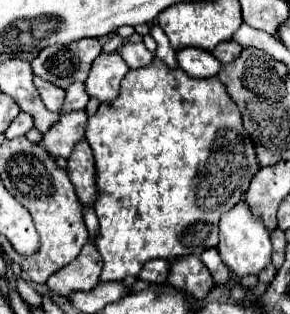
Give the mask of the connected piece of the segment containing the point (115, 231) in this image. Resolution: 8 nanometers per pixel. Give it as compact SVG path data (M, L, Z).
M155 59L149 67L135 69L125 75L125 79L121 81L119 97L107 105L99 105L97 113L93 117L89 117L89 121L85 125L85 139L89 141L89 145L93 149L93 157L95 157L95 185L97 185L95 213L99 219L95 247L103 261L103 271L101 271L99 281L123 281L125 277L137 277L139 271L143 269L143 265L151 259L159 259L159 257L173 259L173 257L183 257L183 255L195 255L199 251L203 253L205 249L215 247L217 233L219 233L217 223L219 223L221 213L225 213L237 201L243 199L253 175L259 171L259 163L255 159L255 149L251 145L251 139L247 137L247 133L241 125L241 115L239 115L235 103L231 101L231 97L227 97L223 83L217 77L193 79L183 69L175 69L175 71L167 69L159 59Z

